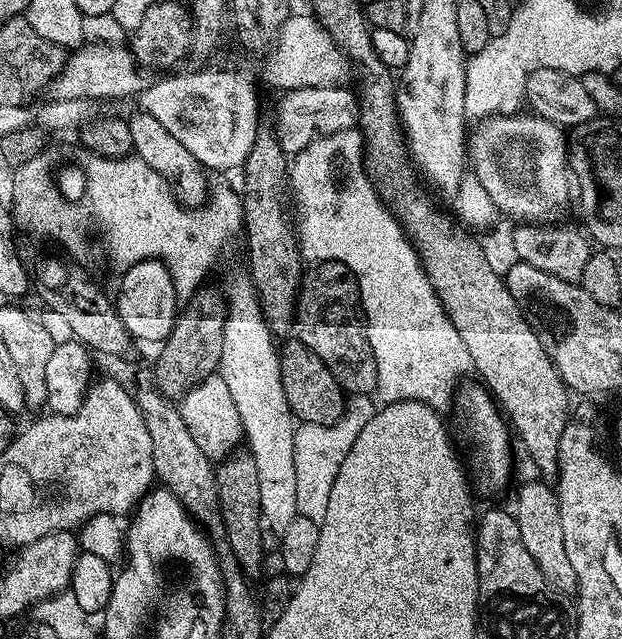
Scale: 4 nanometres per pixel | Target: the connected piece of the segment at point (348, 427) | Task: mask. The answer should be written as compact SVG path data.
M353 394L346 402L343 415L332 424L299 424L294 439L294 467L297 476L298 515L320 524L329 507L330 490L338 477L342 462L346 459L354 440L377 410L375 400L369 394Z

